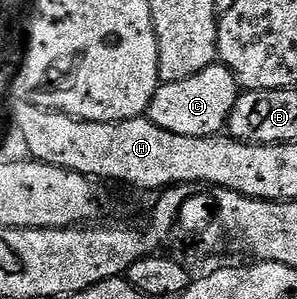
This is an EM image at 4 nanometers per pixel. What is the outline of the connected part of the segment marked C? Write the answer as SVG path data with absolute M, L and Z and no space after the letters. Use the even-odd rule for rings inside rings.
M216 64L189 76L189 80L173 80L159 85L146 112L157 128L173 132L177 136L214 138L227 130L227 121L237 104L241 87L228 66Z

